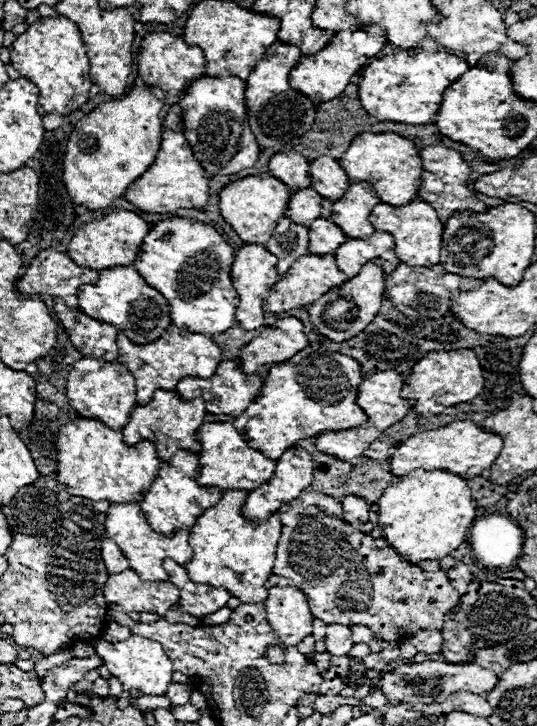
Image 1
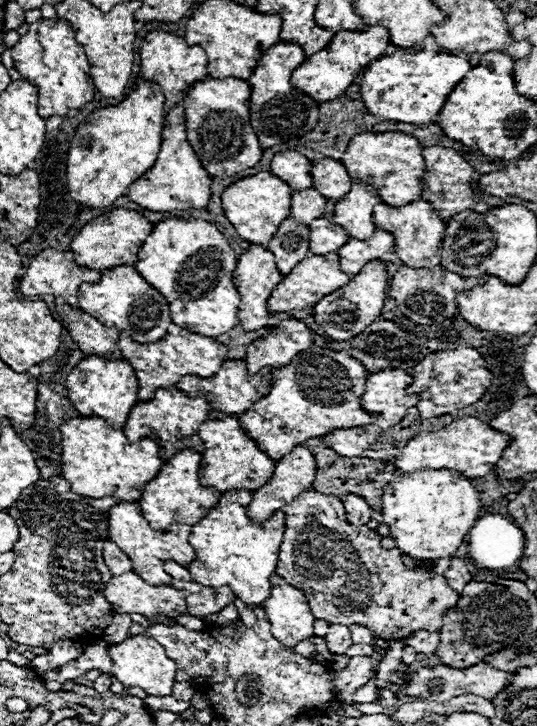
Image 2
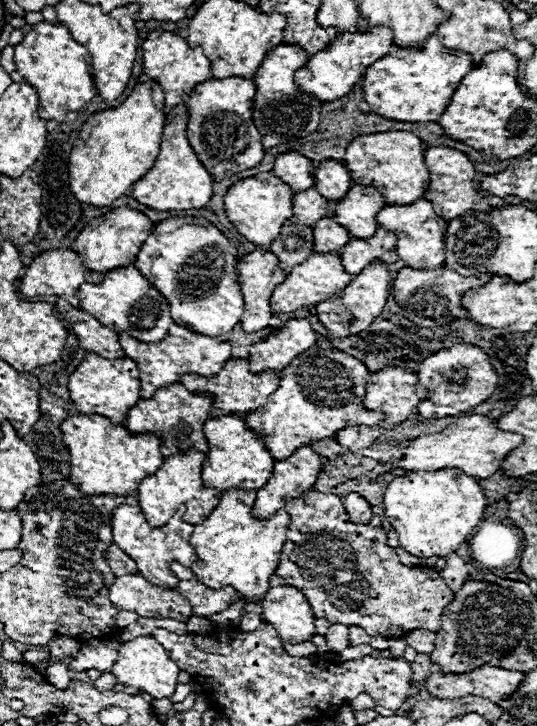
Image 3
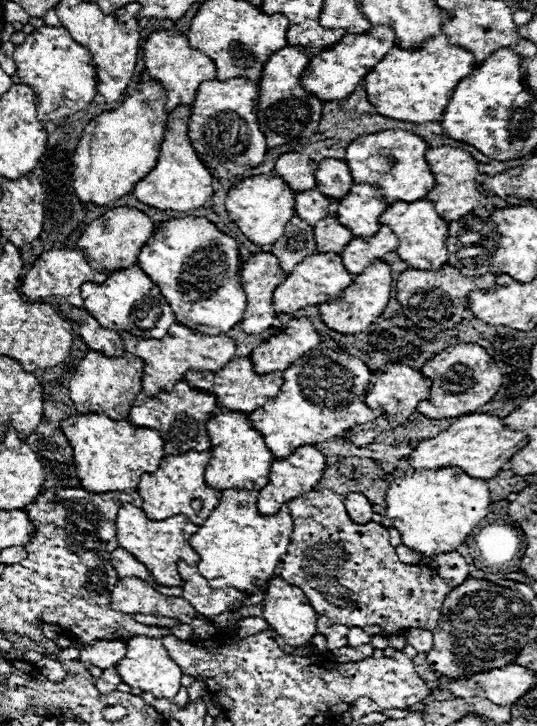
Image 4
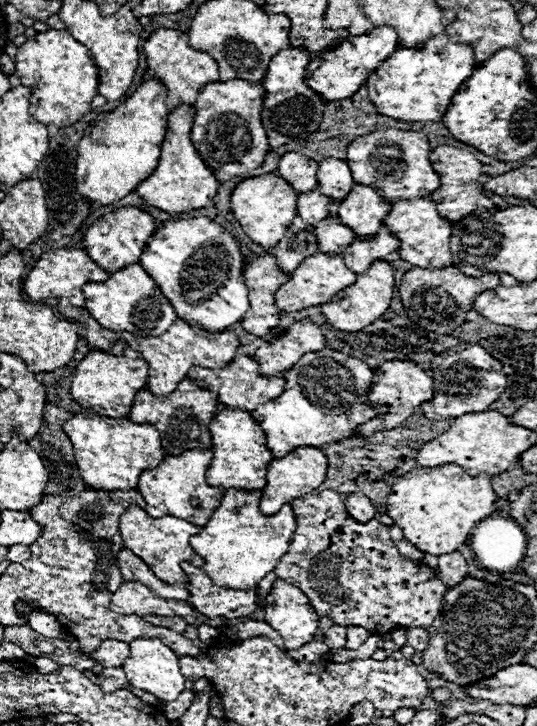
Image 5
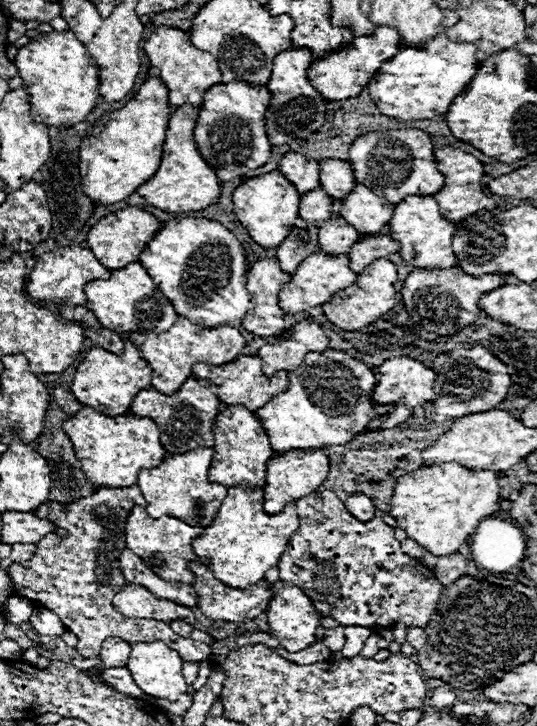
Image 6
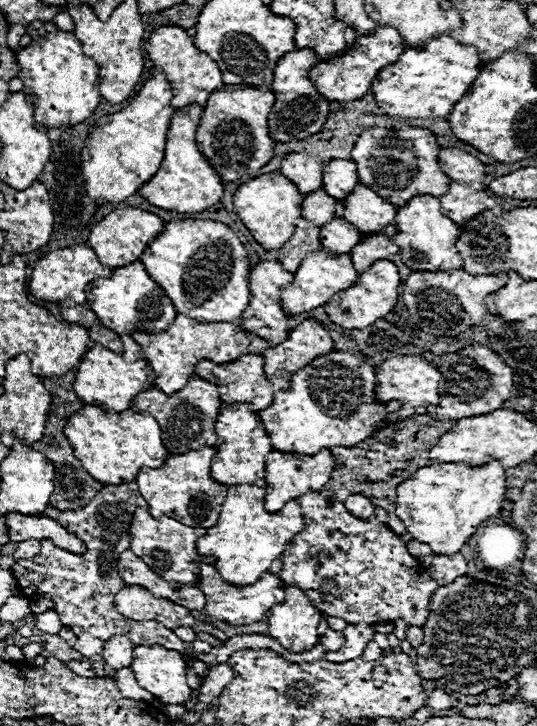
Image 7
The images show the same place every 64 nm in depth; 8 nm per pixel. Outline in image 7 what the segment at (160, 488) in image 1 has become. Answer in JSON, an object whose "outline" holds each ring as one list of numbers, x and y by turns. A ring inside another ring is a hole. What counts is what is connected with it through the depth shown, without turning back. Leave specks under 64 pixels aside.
{"outline":[[200,448,198,452,186,452,184,456,168,456,160,468,142,468,136,476,136,484,148,502,148,512,156,518,172,516,174,520,196,528,210,528,216,524,228,486,214,482,210,476,210,462,214,454,214,448]]}

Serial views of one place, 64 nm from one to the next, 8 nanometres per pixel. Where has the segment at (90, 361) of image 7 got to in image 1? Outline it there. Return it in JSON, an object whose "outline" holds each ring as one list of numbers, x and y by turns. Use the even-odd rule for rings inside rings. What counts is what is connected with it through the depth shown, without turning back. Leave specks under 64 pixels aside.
{"outline":[[82,358,74,364,66,380,66,396,70,406,82,418,94,418,104,422,112,430,122,430,128,424,130,412,136,408,134,376,120,362,104,362,96,358]]}

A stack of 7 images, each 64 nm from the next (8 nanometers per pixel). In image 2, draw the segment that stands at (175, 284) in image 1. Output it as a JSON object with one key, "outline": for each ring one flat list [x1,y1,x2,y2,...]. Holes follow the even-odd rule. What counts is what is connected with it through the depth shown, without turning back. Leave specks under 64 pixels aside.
{"outline":[[168,218,154,226,144,240,134,268,160,288,172,308,172,322,204,336,220,336,238,324,240,294,234,286,236,254,222,232,204,220]]}

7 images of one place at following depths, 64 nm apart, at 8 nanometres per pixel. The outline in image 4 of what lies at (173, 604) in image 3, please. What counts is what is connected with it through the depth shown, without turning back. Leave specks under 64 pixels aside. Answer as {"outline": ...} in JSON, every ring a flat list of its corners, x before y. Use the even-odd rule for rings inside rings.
{"outline":[[120,578,110,592,110,608,124,614,154,614,190,624,196,618,188,600,164,596,140,578]]}

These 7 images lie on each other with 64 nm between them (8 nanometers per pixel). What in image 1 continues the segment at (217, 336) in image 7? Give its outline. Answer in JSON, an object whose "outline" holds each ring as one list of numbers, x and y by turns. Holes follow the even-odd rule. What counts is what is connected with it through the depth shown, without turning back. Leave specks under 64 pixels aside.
{"outline":[[176,326,168,328,168,332,164,332,164,336,160,336,160,340,152,344,132,344,124,334,118,332,116,346,118,346,118,362,124,364,136,380,138,406,150,404,154,390,174,390,176,384,186,376,210,378,222,360,220,348,208,336,192,334]]}

